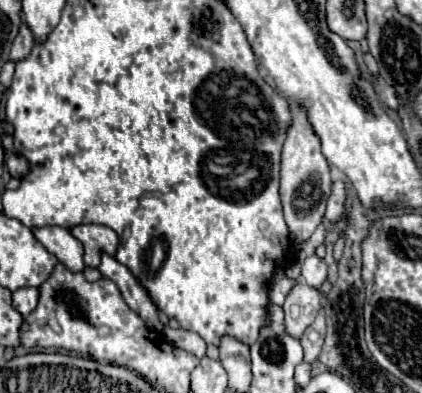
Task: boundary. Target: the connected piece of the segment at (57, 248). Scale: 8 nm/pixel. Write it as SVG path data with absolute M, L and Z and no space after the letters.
M44 226L34 228L34 236L44 244L50 254L54 254L68 270L82 272L84 270L84 254L82 242L78 242L68 228L62 226Z

